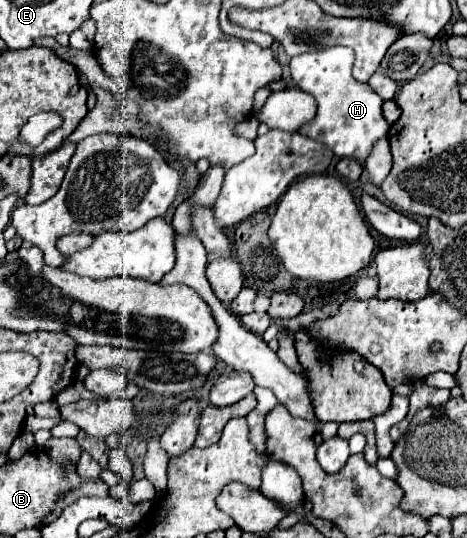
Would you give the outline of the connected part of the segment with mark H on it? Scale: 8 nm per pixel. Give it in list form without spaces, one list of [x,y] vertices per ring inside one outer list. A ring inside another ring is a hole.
[[[331,46],[321,52],[293,56],[291,78],[297,88],[317,100],[317,118],[301,126],[299,134],[323,142],[337,158],[353,158],[363,162],[371,154],[373,144],[387,136],[389,124],[383,118],[383,98],[377,96],[367,82],[357,82],[353,78],[353,58],[353,50],[345,46]]]

